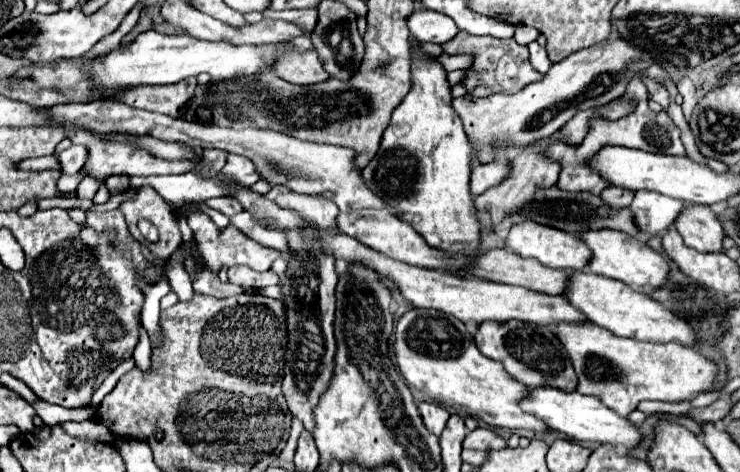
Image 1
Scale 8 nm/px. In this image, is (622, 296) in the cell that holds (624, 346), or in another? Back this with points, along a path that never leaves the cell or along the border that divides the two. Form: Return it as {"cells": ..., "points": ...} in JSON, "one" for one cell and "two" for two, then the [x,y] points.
{"cells":"two","points":[[587,320],[611,331],[617,336],[633,337],[640,341],[652,343],[676,342],[692,347]]}

